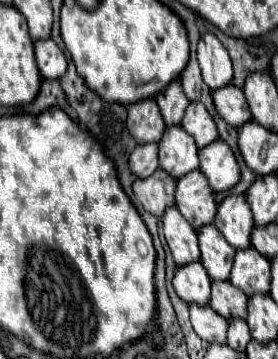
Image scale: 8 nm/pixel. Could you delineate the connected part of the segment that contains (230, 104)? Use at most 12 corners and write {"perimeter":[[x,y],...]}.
{"perimeter":[[227,85],[213,91],[217,113],[243,127],[251,111],[241,89]]}

